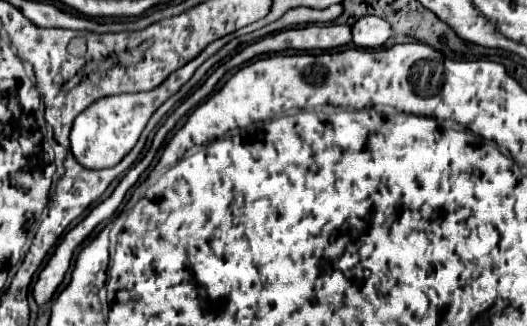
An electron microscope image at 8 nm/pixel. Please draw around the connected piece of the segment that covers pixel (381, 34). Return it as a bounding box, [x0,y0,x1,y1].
[351,16,391,48]

